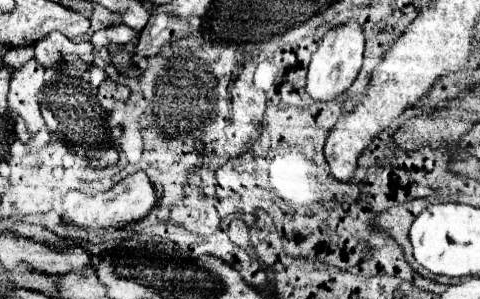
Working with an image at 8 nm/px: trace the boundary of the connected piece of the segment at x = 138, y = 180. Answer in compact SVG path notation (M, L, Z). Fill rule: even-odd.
M134 172L130 176L126 176L124 180L120 180L118 184L114 184L114 188L106 190L106 192L98 192L98 194L84 194L80 190L72 190L64 196L64 204L62 204L62 218L70 224L70 226L78 226L90 232L96 230L116 230L124 224L136 222L140 218L144 218L146 214L150 214L156 204L158 204L160 196L154 188L154 184L150 182L150 178L146 176L146 172Z

